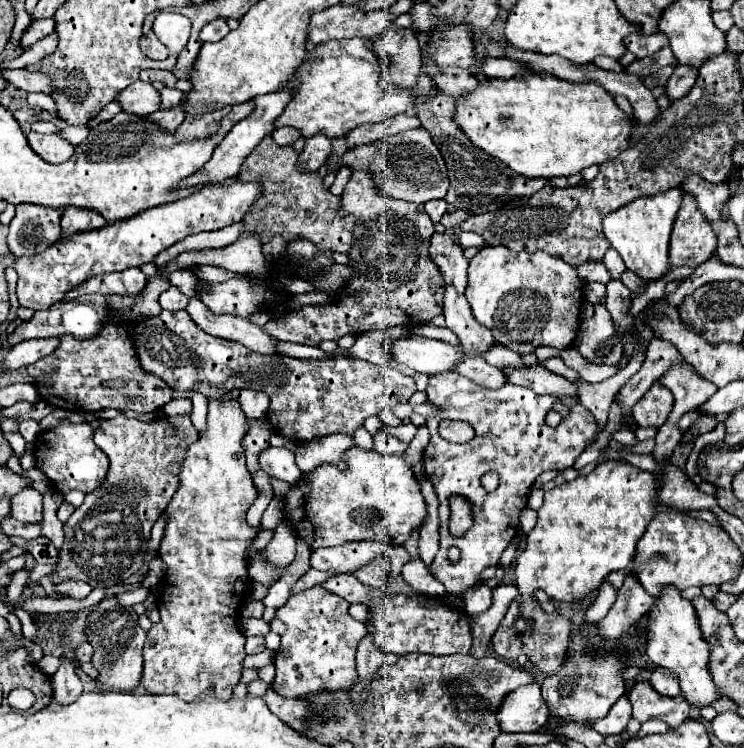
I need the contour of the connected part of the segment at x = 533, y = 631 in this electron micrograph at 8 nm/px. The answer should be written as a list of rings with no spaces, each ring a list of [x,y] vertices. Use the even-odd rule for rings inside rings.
[[[520,595],[510,603],[508,613],[496,629],[492,637],[492,649],[506,661],[516,661],[520,655],[526,655],[542,675],[552,675],[564,661],[570,627],[572,623],[568,617],[564,617],[564,621],[556,621],[556,615],[546,615],[532,595]]]

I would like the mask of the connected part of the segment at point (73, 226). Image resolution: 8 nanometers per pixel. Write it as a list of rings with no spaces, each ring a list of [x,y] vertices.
[[[66,209],[62,217],[62,237],[70,237],[72,233],[96,231],[106,227],[106,219],[98,217],[98,213],[90,213],[90,209]]]

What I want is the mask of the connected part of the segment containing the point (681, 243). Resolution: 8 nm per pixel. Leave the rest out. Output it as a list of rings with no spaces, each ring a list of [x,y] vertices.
[[[684,193],[680,211],[674,221],[670,239],[670,263],[674,267],[698,267],[708,261],[716,251],[716,235],[708,219],[700,213],[696,197]]]

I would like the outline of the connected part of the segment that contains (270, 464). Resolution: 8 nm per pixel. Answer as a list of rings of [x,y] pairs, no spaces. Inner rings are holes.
[[[268,447],[260,453],[258,461],[260,461],[262,471],[286,483],[294,483],[298,481],[298,477],[302,477],[302,471],[298,469],[294,461],[294,453],[286,447]]]

